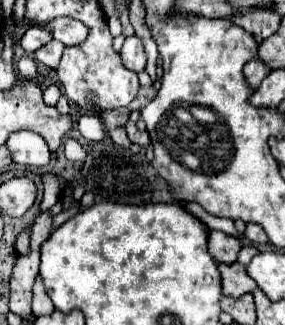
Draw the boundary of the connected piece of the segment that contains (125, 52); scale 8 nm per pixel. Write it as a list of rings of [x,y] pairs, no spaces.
[[[136,35],[126,37],[120,55],[122,55],[122,63],[124,63],[128,69],[132,69],[132,71],[136,71],[136,73],[140,73],[140,71],[146,69],[146,51],[144,51],[142,41],[140,41]]]

